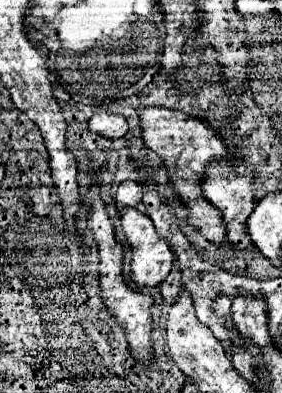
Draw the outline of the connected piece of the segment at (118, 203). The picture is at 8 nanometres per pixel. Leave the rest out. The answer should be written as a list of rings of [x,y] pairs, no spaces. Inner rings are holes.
[[[125,181],[119,185],[117,195],[115,195],[115,207],[121,211],[125,207],[135,207],[139,211],[145,211],[143,205],[143,191],[141,185],[135,181]]]

